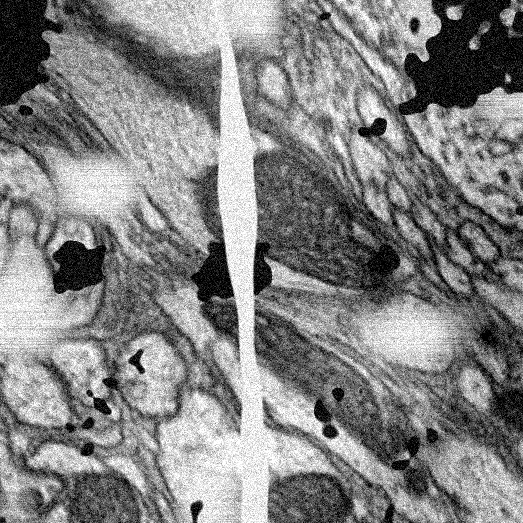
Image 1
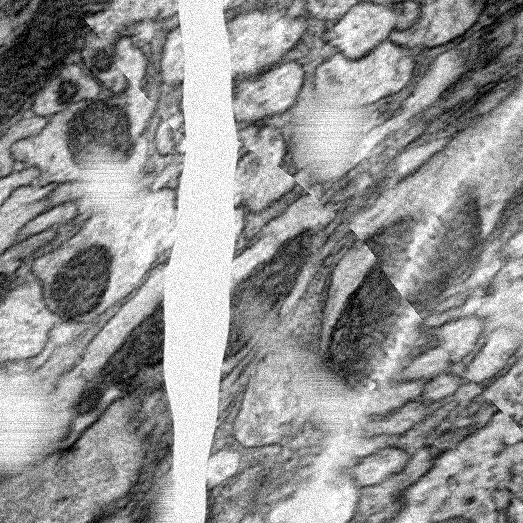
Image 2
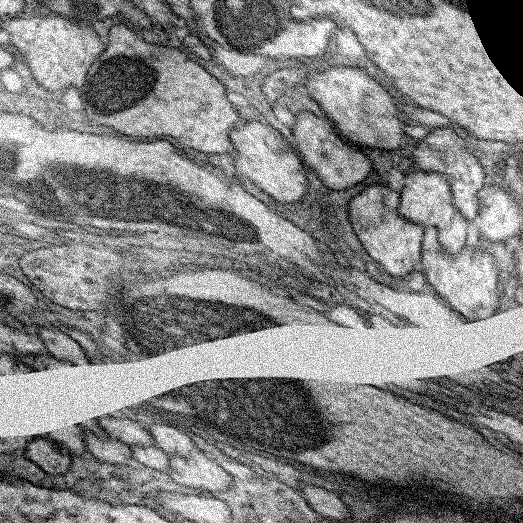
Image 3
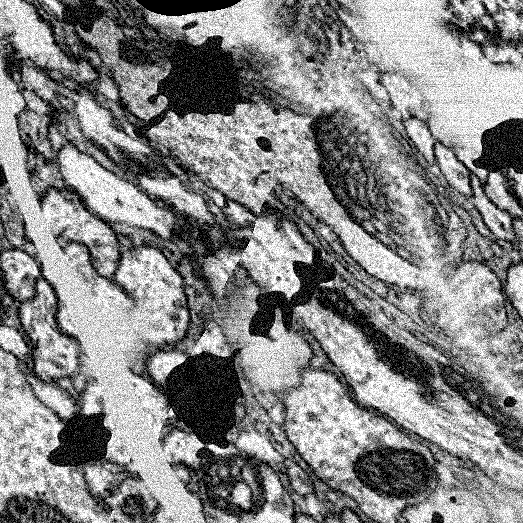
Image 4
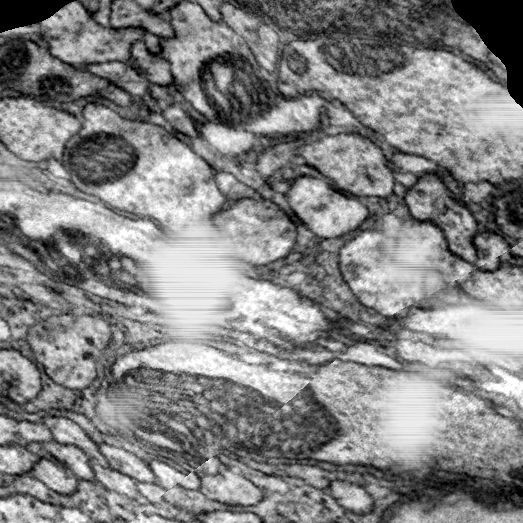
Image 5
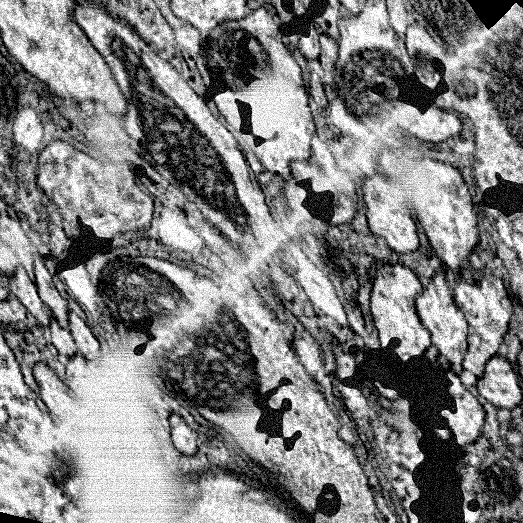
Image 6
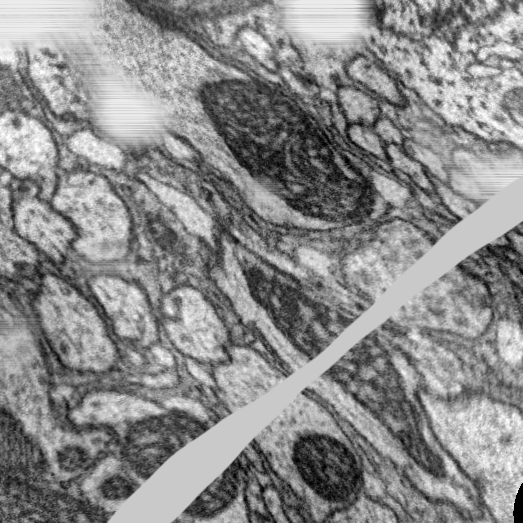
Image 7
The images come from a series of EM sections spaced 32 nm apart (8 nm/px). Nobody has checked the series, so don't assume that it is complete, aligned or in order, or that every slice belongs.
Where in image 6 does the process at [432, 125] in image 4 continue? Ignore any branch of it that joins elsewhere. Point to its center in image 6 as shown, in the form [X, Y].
[62, 340]

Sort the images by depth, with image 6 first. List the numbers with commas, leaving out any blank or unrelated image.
6, 7, 2, 1, 3, 5, 4

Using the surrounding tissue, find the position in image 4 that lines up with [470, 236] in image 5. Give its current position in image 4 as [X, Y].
[30, 300]

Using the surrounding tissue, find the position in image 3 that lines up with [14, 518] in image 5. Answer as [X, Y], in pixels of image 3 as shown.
[4, 499]

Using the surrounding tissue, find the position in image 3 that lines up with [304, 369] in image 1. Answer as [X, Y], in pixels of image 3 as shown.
[154, 195]

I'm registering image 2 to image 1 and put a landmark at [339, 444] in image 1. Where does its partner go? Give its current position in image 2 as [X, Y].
[125, 316]

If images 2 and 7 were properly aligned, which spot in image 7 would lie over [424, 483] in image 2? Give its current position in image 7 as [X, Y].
[478, 133]

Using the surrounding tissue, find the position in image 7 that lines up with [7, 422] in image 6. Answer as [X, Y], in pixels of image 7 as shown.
[417, 49]

